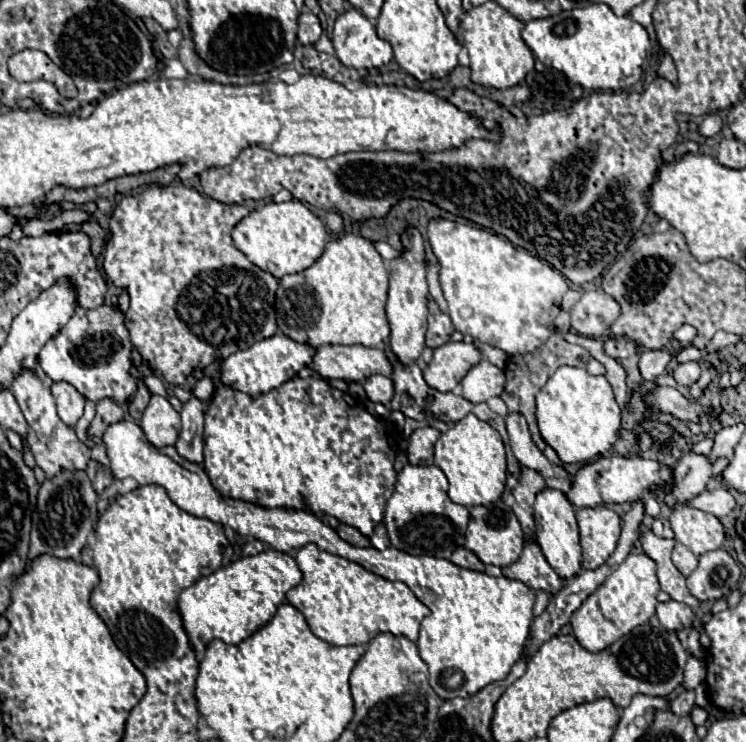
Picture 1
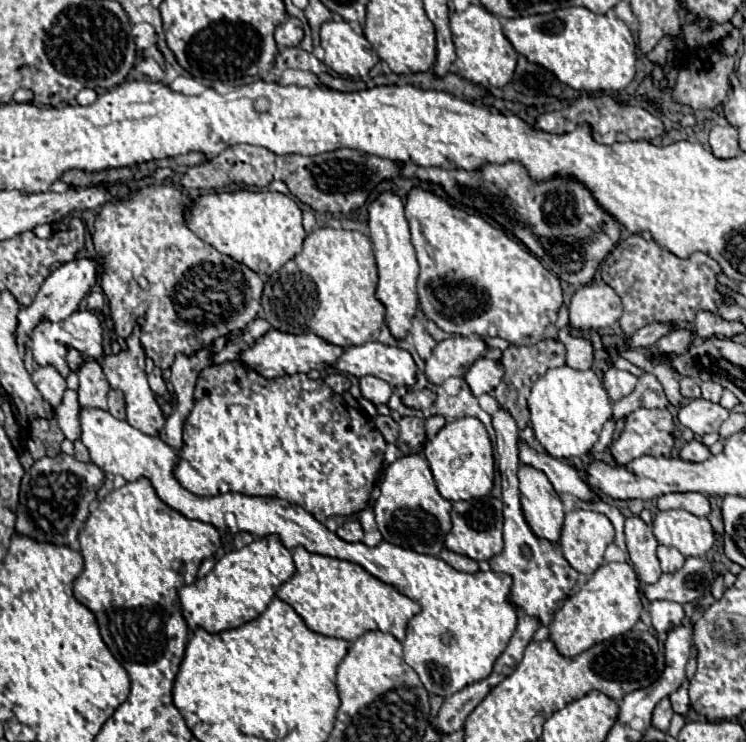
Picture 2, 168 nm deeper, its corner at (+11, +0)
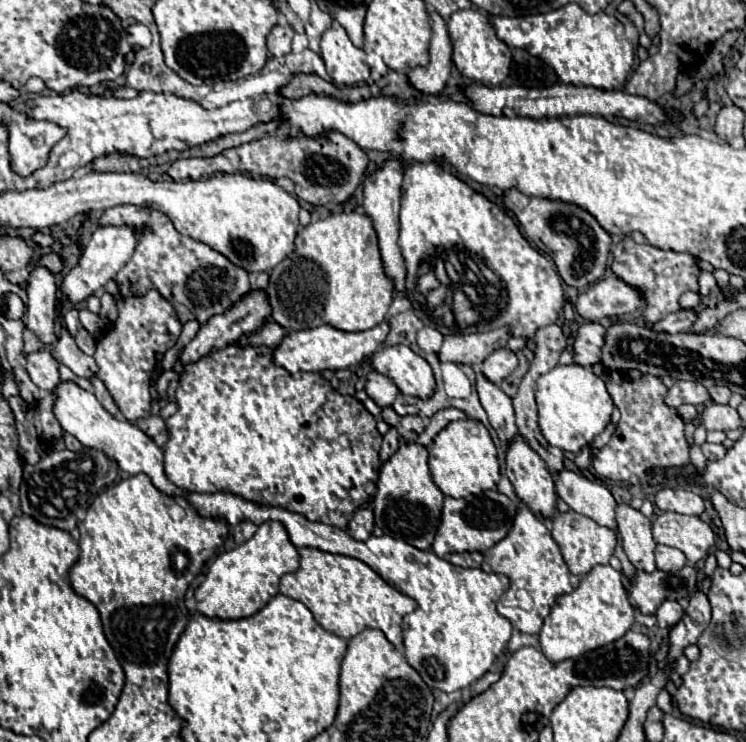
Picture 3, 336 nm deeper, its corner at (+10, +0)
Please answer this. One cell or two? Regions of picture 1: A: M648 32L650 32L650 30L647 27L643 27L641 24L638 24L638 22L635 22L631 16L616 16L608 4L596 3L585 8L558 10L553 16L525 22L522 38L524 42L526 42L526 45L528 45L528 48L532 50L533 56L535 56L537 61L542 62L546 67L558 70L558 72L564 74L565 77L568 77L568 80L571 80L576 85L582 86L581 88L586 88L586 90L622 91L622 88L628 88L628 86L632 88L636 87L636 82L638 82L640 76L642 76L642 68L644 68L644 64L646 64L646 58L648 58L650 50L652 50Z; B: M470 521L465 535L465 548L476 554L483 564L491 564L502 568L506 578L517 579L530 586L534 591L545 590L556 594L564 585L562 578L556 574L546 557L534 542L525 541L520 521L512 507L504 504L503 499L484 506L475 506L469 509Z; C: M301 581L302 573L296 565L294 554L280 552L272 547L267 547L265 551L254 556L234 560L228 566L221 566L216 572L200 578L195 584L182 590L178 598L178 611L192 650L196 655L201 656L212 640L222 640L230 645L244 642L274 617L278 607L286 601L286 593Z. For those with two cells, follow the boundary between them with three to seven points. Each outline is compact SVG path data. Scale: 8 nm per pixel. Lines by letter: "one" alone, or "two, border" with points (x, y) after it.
A: one
B: two, border (525, 541), (519, 558), (502, 569)
C: one

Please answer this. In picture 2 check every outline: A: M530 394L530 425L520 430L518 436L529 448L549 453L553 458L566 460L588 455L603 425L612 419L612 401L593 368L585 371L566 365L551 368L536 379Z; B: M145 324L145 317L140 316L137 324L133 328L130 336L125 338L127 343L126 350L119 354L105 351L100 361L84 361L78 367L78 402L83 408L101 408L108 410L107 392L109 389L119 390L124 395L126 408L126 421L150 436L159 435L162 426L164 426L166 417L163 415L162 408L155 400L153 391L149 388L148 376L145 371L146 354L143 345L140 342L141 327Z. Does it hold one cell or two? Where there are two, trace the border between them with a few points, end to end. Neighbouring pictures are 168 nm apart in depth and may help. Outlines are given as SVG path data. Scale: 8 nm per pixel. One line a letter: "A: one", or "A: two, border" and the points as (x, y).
A: two, border (530, 424), (536, 439), (546, 452)
B: two, border (100, 361), (100, 368), (110, 388)

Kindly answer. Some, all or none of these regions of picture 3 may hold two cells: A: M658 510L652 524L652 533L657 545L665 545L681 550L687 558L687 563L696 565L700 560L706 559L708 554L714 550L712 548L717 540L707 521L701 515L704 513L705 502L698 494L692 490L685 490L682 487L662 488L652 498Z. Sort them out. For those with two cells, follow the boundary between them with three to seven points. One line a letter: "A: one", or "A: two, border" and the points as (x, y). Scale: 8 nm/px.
A: two, border (658, 512), (661, 510), (672, 510), (700, 517)

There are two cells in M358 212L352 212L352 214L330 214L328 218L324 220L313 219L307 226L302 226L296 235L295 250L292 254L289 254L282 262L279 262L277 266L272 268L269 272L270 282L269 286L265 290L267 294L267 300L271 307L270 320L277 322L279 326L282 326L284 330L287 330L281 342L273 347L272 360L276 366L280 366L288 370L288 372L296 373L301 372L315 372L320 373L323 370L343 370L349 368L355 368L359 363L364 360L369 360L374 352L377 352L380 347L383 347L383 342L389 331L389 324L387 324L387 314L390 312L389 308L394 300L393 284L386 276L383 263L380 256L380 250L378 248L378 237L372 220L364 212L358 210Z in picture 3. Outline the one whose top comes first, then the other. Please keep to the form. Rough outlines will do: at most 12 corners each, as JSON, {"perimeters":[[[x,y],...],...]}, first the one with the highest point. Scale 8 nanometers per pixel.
{"perimeters":[[[364,212],[313,219],[269,272],[287,332],[364,332],[394,300]],[[329,324],[287,332],[272,360],[288,372],[355,368],[383,347],[364,332]]]}

